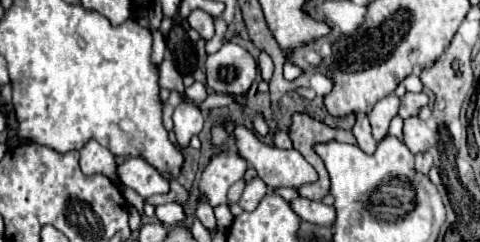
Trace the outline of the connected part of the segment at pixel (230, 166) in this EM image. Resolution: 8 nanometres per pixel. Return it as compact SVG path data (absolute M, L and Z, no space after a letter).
M231 150L217 152L213 154L211 162L201 174L199 192L207 194L211 206L225 204L229 186L241 180L245 170L247 170L247 162L237 152L231 152Z

